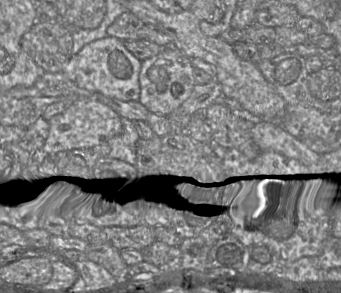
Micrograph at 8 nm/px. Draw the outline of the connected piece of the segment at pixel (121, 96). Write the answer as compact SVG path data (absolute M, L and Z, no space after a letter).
M106 36L86 44L78 53L72 54L61 72L78 87L88 91L120 101L139 101L141 63L122 40Z

